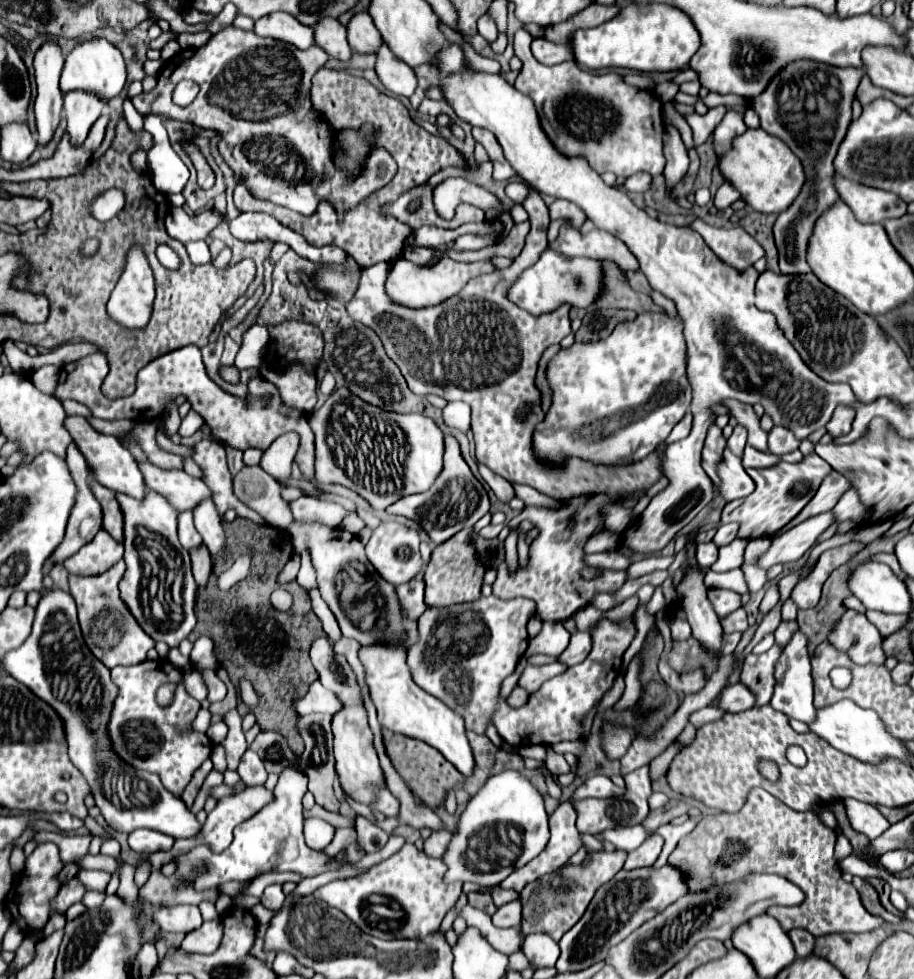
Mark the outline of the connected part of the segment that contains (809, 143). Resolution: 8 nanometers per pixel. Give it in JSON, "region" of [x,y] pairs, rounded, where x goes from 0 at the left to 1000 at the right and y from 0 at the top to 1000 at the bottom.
{"region":[[[873,61],[871,65],[862,65],[858,74],[851,74],[845,80],[845,86],[840,86],[832,98],[818,102],[821,110],[832,118],[834,131],[862,147],[862,151],[875,161],[882,178],[875,200],[867,206],[867,212],[853,217],[847,229],[856,280],[886,278],[886,272],[882,268],[884,243],[895,221],[917,204],[910,163],[930,129],[930,106],[943,78],[943,69],[915,69],[908,65],[893,65],[891,61]]]}

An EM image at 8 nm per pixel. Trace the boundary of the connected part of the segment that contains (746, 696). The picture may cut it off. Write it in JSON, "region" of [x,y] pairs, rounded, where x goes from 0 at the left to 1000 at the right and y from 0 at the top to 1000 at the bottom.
{"region":[[[803,699],[803,701],[796,701],[792,707],[786,709],[781,721],[792,725],[792,727],[805,729],[805,727],[823,723],[823,719],[825,719],[823,707],[814,699]]]}

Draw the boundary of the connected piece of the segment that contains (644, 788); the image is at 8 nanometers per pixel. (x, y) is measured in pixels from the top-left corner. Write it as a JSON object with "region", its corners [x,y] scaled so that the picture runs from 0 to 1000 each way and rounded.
{"region":[[[702,782],[689,791],[685,791],[685,803],[687,809],[683,813],[674,813],[674,815],[663,815],[663,817],[654,817],[654,815],[643,815],[643,817],[635,817],[628,819],[628,827],[632,831],[630,836],[630,846],[637,852],[656,852],[663,846],[674,846],[681,840],[683,842],[691,842],[691,840],[700,840],[709,834],[709,813],[713,811],[711,805],[711,795],[709,795],[709,782]]]}

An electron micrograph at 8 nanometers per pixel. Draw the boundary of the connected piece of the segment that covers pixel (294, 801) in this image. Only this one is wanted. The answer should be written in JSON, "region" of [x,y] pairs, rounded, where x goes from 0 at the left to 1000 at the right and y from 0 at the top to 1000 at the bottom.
{"region":[[[326,776],[317,780],[311,789],[306,789],[304,801],[300,805],[302,817],[287,825],[282,831],[278,831],[274,838],[265,840],[256,846],[256,858],[254,862],[241,870],[234,872],[225,864],[217,864],[208,868],[201,874],[195,874],[195,889],[190,893],[190,899],[204,899],[210,901],[214,909],[228,909],[239,907],[245,901],[252,899],[276,899],[278,895],[284,895],[289,891],[328,891],[330,895],[346,895],[357,889],[368,889],[374,883],[363,880],[352,870],[346,870],[335,864],[333,852],[330,852],[330,813],[335,809],[337,793],[326,782]]]}

